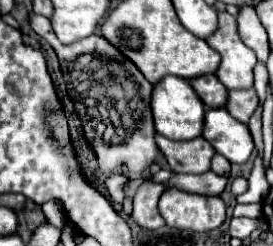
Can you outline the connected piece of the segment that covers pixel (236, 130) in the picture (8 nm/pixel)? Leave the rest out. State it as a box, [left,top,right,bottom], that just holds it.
[203,108,255,164]

